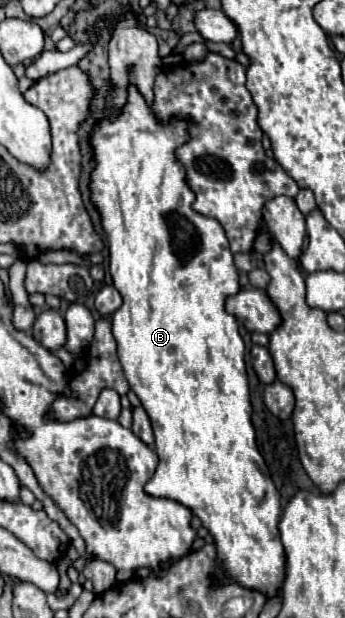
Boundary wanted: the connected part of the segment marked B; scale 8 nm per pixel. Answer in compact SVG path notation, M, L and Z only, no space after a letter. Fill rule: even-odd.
M129 87L129 101L123 113L97 123L91 135L97 159L97 167L91 175L91 199L101 213L101 223L109 239L113 285L123 297L123 305L111 319L113 335L125 377L147 411L155 433L159 465L155 475L147 481L145 493L173 499L201 519L217 549L215 563L221 573L215 573L213 579L221 585L237 583L271 599L285 581L285 551L277 529L281 503L265 459L257 449L251 423L245 343L239 335L237 319L225 311L225 299L239 291L237 267L223 227L215 219L191 209L195 195L185 181L185 169L175 157L175 147L187 139L187 123L173 119L169 127L161 127L135 87ZM173 217L183 217L195 227L191 245L181 247L175 241L175 233L179 231L175 229Z

